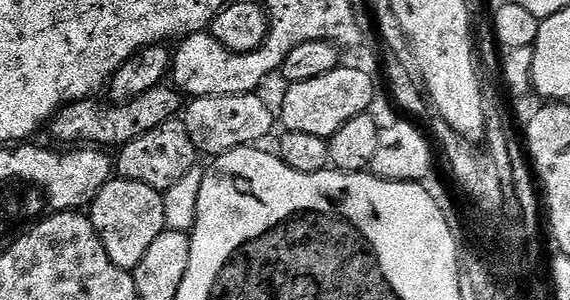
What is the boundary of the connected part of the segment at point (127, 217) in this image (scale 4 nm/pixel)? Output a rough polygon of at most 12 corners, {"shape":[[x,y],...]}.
{"shape":[[111,178],[88,215],[116,266],[133,270],[167,231],[163,193]]}

